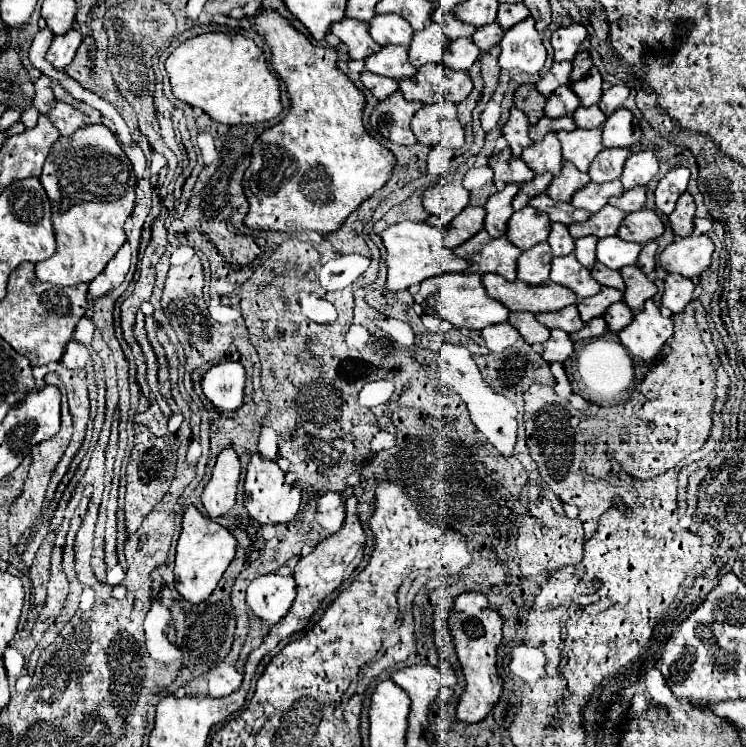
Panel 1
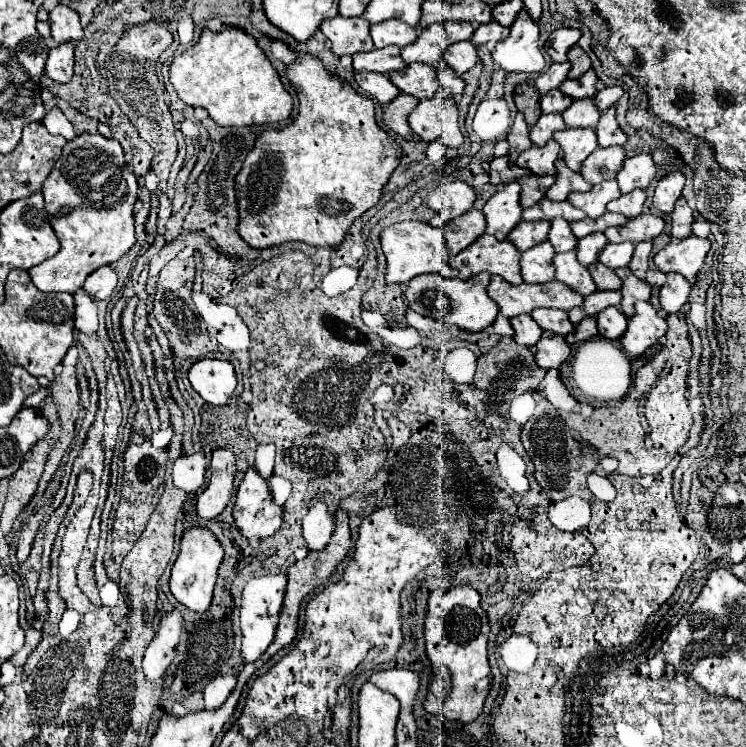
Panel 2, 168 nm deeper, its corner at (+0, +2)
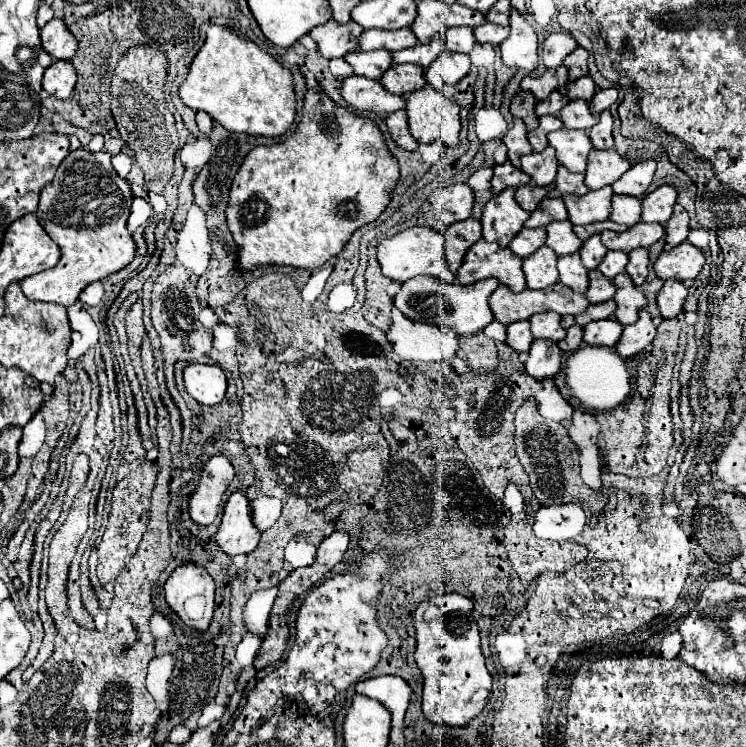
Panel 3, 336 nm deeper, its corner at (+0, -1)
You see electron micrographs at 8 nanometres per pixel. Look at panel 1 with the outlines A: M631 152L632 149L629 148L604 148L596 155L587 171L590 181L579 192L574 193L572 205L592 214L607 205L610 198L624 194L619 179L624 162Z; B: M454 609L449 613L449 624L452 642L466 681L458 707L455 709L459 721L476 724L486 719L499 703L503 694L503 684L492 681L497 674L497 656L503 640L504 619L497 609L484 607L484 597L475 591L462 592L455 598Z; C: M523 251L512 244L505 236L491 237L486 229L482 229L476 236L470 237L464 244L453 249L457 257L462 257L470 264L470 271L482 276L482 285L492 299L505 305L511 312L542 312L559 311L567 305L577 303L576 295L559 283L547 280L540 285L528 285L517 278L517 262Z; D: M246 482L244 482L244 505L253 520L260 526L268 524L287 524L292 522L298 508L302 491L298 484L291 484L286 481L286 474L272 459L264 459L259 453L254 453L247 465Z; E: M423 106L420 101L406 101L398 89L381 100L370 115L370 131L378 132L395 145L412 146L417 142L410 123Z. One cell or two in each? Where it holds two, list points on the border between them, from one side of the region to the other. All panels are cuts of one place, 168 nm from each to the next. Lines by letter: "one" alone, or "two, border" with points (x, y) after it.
A: two, border (590, 180), (594, 182), (618, 180)
B: one
C: two, border (481, 275), (485, 272), (495, 272), (510, 281), (516, 277)
D: one
E: one

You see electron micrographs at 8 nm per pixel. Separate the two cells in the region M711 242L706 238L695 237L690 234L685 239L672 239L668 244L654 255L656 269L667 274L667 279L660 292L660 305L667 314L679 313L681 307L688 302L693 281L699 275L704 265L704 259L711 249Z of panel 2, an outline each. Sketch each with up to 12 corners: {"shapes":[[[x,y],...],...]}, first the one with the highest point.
{"shapes":[[[706,238],[672,239],[654,255],[662,273],[695,281],[711,249]],[[667,274],[660,305],[667,314],[679,313],[688,302],[693,281]]]}

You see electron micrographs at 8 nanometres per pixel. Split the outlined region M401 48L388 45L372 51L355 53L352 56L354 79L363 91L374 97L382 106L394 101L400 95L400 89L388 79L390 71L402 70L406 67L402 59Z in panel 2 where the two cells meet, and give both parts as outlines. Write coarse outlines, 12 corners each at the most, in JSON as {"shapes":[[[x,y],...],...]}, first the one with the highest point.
{"shapes":[[[388,45],[352,56],[354,72],[388,75],[406,67],[401,48]],[[355,72],[363,91],[382,106],[394,101],[400,89],[384,74]]]}

